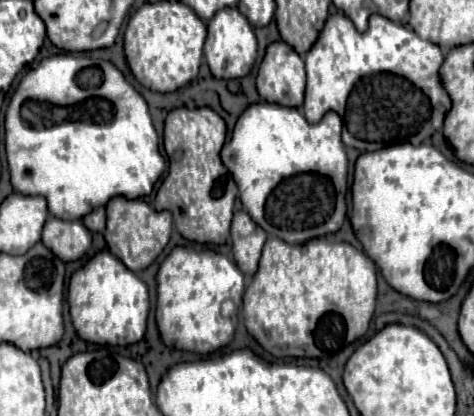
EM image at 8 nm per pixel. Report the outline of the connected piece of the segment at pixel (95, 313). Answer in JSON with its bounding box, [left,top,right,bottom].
[69,250,149,346]

